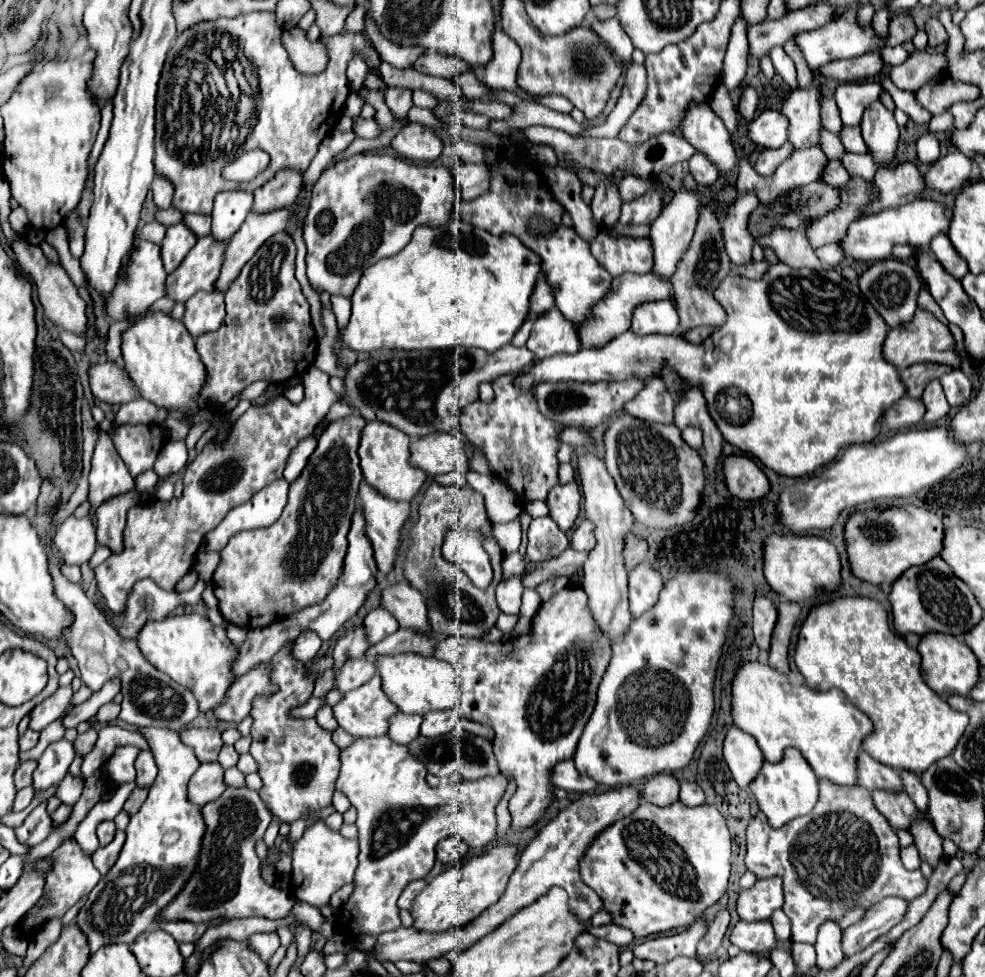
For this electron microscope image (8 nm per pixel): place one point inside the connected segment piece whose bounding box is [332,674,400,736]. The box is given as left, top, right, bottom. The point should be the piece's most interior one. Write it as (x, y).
(366, 711)

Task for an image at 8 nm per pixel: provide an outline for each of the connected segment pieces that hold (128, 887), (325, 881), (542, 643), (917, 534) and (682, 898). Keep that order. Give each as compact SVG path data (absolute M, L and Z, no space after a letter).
M144 728L142 734L152 746L158 778L142 808L130 816L126 842L116 864L88 894L74 920L88 938L92 952L108 944L130 944L152 926L160 906L168 904L180 892L180 886L184 886L184 882L192 876L200 850L200 838L204 836L200 808L192 806L186 798L188 780L200 766L198 758L192 754L192 748L184 746L172 730Z
M324 820L312 822L306 826L300 840L284 838L292 848L292 878L290 890L296 900L307 902L312 906L324 906L330 896L344 884L352 884L356 866L358 866L358 842L344 838L340 832L328 828Z
M568 586L544 602L534 618L528 636L520 642L490 644L478 638L448 636L438 644L438 658L448 662L456 674L458 686L458 710L468 720L488 724L494 730L494 754L502 774L510 774L516 780L516 792L510 798L508 810L512 816L512 828L528 828L542 818L544 810L552 798L552 784L548 784L548 768L564 758L572 758L576 742L594 710L598 684L608 668L612 648L604 630L596 624L590 608L588 596L582 588Z
M902 508L868 510L850 516L844 528L844 540L852 572L872 584L892 586L908 568L922 566L940 556L944 538L944 524L936 514L924 512L924 522L918 522Z
M642 802L634 814L616 820L590 842L580 858L580 876L602 898L614 924L632 930L634 938L646 938L674 928L688 928L708 906L716 904L728 886L730 854L730 832L716 806L690 808L682 802L670 806Z

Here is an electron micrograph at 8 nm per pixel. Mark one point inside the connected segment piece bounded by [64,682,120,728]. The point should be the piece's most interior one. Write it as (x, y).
(86, 709)

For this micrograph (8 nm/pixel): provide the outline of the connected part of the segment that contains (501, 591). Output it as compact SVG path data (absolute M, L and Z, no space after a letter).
M512 576L508 580L502 580L496 588L496 600L504 614L516 614L520 608L522 598L522 576Z

